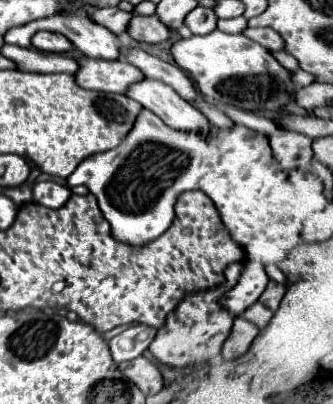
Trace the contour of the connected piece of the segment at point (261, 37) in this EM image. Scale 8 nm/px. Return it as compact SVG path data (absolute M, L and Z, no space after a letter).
M247 27L243 31L243 35L247 35L253 41L257 41L259 45L263 45L269 51L281 51L283 49L283 39L273 29L251 29L251 27Z

